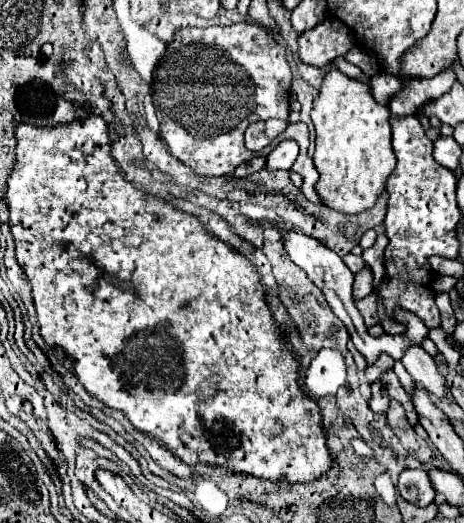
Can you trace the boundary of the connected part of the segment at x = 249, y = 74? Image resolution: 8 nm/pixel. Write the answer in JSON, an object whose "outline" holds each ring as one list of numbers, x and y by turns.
{"outline":[[242,21,232,27,180,29,168,43,152,79,152,103,160,121,162,141,168,145,170,153,194,173,222,177,234,175,238,165,248,163,254,157,266,157,278,143,292,139,300,145,300,155,292,169,302,175,302,193,312,203,320,203,314,191,318,171,308,157,306,123,288,123,264,151,252,153,244,147,244,131,250,123,274,117,288,121,290,81,292,71,286,63,284,47,256,23]]}

